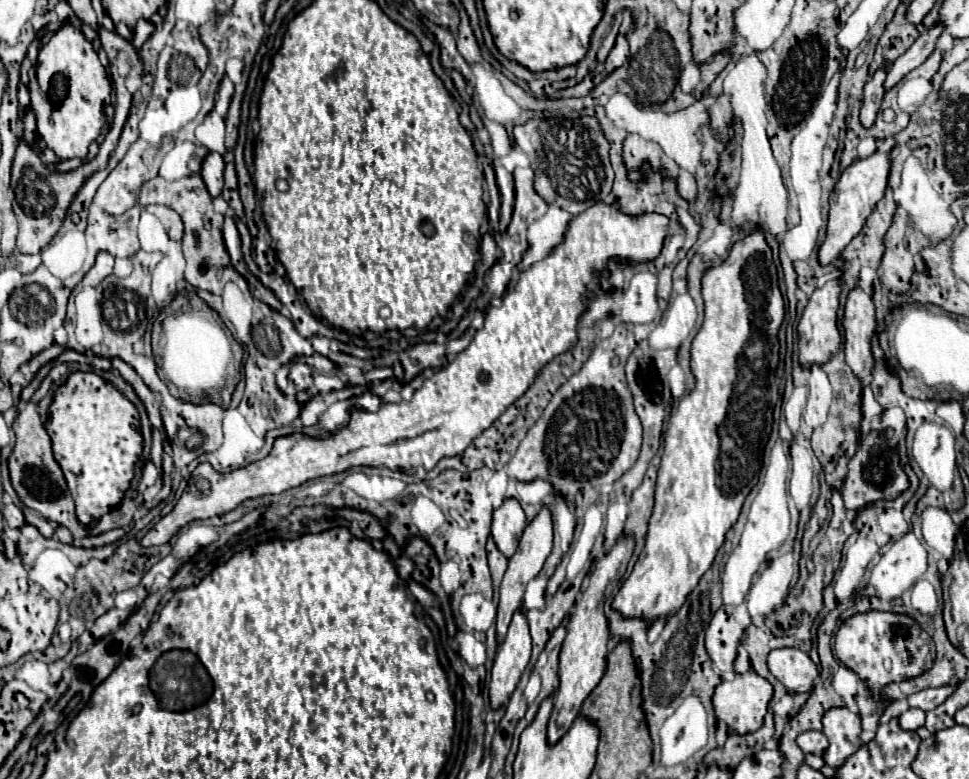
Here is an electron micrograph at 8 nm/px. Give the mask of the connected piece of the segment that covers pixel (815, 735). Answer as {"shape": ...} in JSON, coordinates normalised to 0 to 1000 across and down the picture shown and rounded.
{"shape":[[[833,937],[831,942],[825,942],[822,947],[822,955],[829,965],[839,965],[843,970],[849,970],[849,963],[853,960],[853,947],[849,940],[843,940],[843,937]]]}

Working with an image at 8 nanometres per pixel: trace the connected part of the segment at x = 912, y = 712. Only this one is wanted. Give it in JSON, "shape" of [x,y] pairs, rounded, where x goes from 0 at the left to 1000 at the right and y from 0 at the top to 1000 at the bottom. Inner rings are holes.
{"shape":[[[938,909],[936,914],[932,914],[928,919],[928,929],[934,937],[946,937],[948,932],[955,929],[955,911],[950,911],[950,909]]]}

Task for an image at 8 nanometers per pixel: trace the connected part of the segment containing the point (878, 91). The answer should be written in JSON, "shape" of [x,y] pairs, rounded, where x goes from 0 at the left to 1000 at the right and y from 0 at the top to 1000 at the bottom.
{"shape":[[[909,87],[893,108],[893,123],[891,123],[891,136],[889,136],[889,159],[893,164],[897,164],[903,157],[903,149],[911,134],[913,95],[915,95],[915,87]]]}

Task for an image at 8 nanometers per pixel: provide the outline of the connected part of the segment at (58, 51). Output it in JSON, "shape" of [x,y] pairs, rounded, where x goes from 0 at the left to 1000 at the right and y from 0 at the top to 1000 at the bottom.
{"shape":[[[65,31],[40,64],[38,80],[30,90],[30,121],[32,121],[32,139],[38,151],[38,172],[46,180],[46,185],[63,203],[88,203],[92,185],[102,175],[108,159],[108,134],[112,134],[115,123],[115,103],[102,80],[96,56],[88,49],[88,44],[77,36],[75,31]]]}

